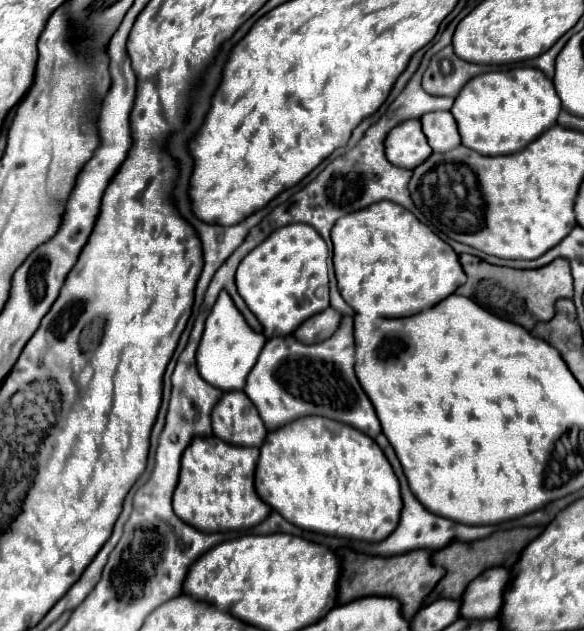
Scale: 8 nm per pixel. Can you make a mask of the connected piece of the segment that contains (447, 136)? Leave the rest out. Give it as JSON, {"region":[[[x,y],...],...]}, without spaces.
{"region":[[[429,112],[421,116],[423,132],[429,140],[433,152],[449,152],[451,148],[461,144],[455,118],[451,112]]]}

